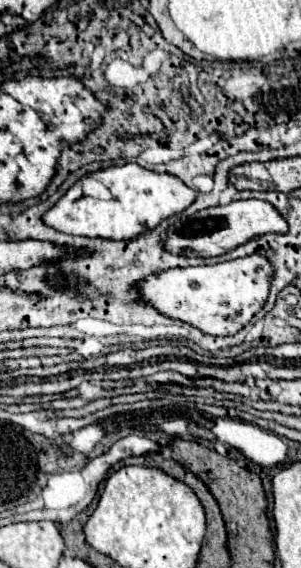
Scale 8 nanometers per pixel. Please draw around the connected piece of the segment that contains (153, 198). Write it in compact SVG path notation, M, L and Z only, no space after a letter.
M138 163L112 165L106 169L94 171L94 177L112 189L110 201L98 201L82 195L80 183L74 183L54 207L50 207L42 221L48 227L54 227L62 233L84 235L84 237L112 237L112 239L130 239L142 233L144 229L156 227L162 219L182 213L194 199L196 191L186 187L174 175L162 175L140 167Z

